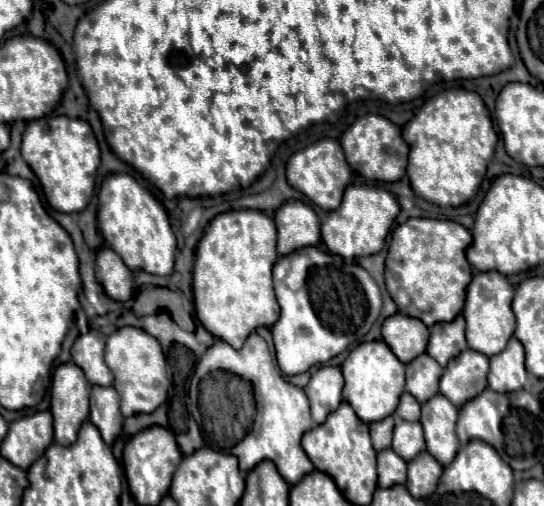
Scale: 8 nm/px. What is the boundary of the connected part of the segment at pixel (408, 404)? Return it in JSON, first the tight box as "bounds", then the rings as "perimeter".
{"bounds":[395,392,421,422],"perimeter":[[[403,392],[395,414],[403,420],[413,420],[415,422],[415,420],[419,420],[419,410],[421,410],[421,404],[409,392]]]}

